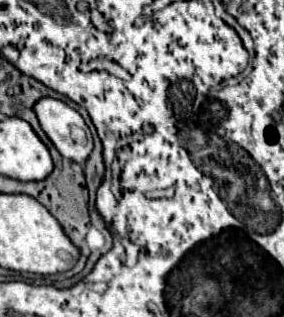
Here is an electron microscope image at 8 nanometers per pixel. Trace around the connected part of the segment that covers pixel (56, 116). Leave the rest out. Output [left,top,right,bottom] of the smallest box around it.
[35,99,93,165]

